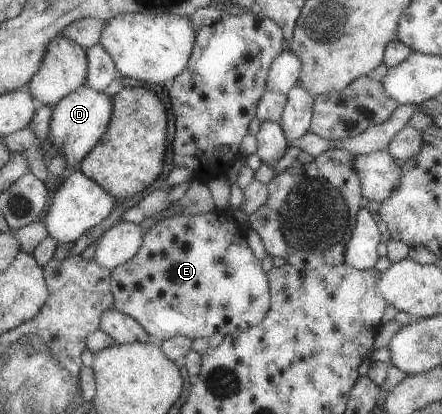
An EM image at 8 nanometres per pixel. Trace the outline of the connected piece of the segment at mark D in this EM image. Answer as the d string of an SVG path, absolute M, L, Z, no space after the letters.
M84 85L75 92L69 93L54 108L55 112L47 137L51 145L59 148L60 154L65 158L68 173L71 166L80 168L81 161L93 151L102 137L106 135L114 111L113 97Z

